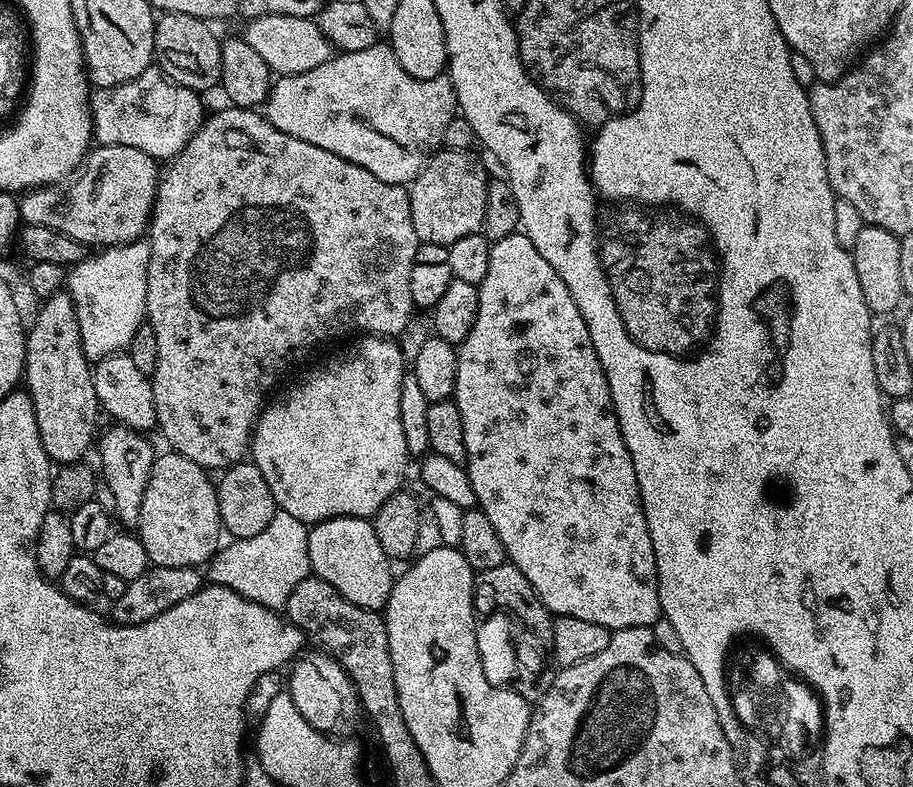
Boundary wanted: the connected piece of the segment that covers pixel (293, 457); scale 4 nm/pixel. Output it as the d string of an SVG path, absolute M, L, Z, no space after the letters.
M364 334L357 340L360 341L350 345L345 356L340 356L337 360L322 365L317 372L310 373L285 400L280 400L277 404L269 403L261 411L260 417L256 420L256 427L252 430L250 460L258 466L258 470L262 470L262 478L266 478L266 486L270 486L270 494L274 494L277 509L292 514L294 518L300 519L307 526L335 516L363 516L365 518L375 516L382 502L390 498L390 494L401 491L403 484L400 483L403 482L404 471L410 463L406 434L402 434L402 382L406 375L406 356L404 360L404 352L396 345L397 341L387 336Z

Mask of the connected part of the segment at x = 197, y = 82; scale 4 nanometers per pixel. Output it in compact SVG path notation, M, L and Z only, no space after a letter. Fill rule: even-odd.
M163 13L154 30L155 67L178 86L186 86L201 94L207 94L212 87L215 89L222 78L222 40L216 37L212 28L215 27L209 21L199 20L190 14Z

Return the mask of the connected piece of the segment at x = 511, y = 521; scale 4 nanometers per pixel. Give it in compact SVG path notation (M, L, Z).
M518 230L492 244L490 270L486 270L486 278L482 278L478 287L480 297L474 326L456 348L458 374L454 399L458 414L462 414L462 434L466 438L468 455L466 467L480 511L486 514L486 518L490 518L498 538L502 538L508 560L515 568L522 570L526 582L530 582L553 617L583 618L585 622L598 622L598 626L606 626L610 630L646 628L655 624L661 619L662 613L656 581L654 542L650 542L650 530L646 526L646 514L640 501L634 462L630 458L630 450L626 450L626 442L618 426L608 379L598 362L594 342L590 342L590 330L586 330L586 322L578 306L574 298L570 298L570 290L566 290L566 282L562 282L562 278L558 278L558 270L554 270L554 266L550 266L550 262L538 254L538 246L534 246L534 242L530 242L530 238Z

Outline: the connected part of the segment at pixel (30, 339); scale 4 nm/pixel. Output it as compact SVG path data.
M67 291L47 297L27 325L24 341L24 374L28 397L38 418L42 446L57 465L83 461L88 447L97 439L96 419L102 416L92 381L93 365L84 356L78 330L78 314Z

